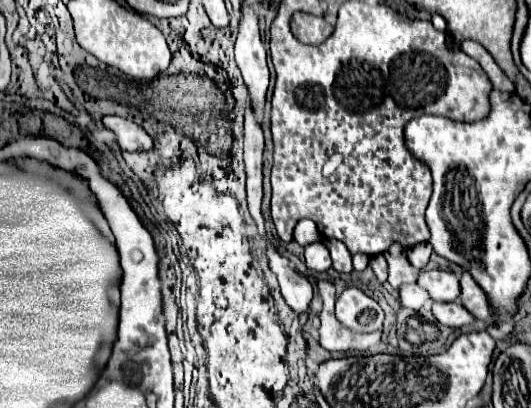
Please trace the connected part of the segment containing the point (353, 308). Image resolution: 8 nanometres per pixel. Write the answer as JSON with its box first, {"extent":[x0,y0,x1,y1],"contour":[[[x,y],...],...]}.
{"extent":[336,286,384,332],"contour":[[[350,286],[336,300],[336,318],[354,332],[374,332],[382,328],[384,314],[376,300]]]}

